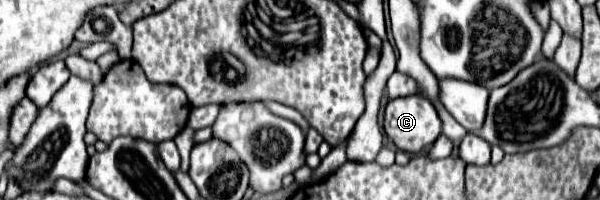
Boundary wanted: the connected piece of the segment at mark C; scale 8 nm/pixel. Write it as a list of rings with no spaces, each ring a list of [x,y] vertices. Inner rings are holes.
[[[421,95],[391,99],[385,109],[383,129],[407,153],[419,153],[441,135],[441,119],[433,103]]]

